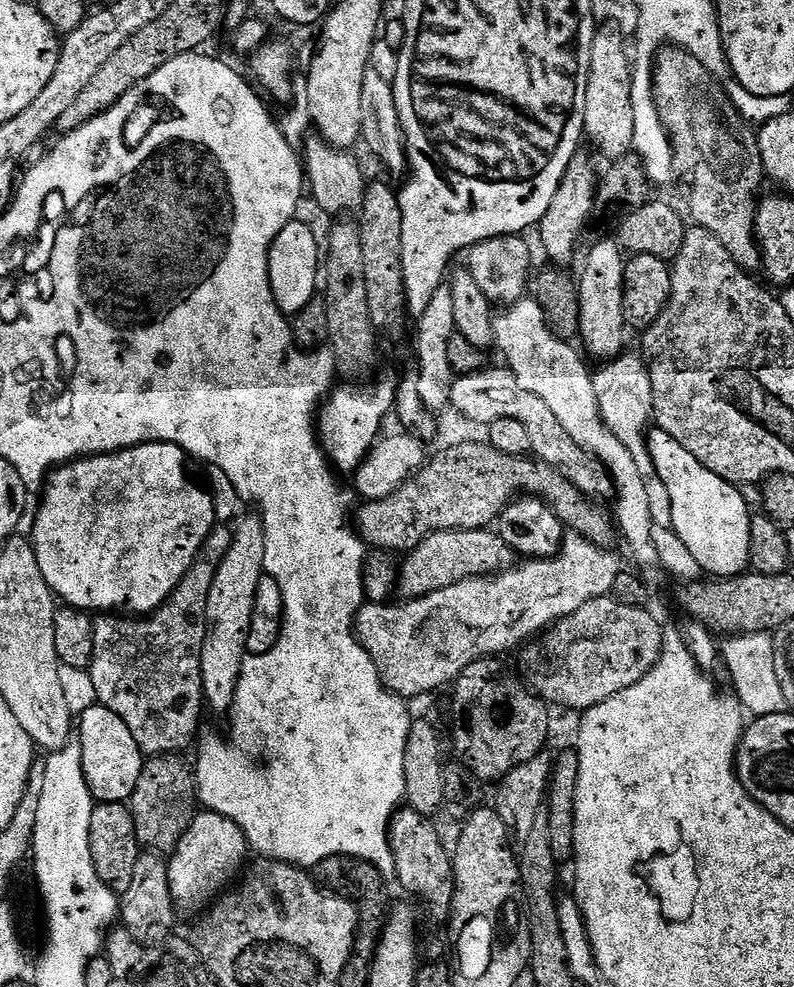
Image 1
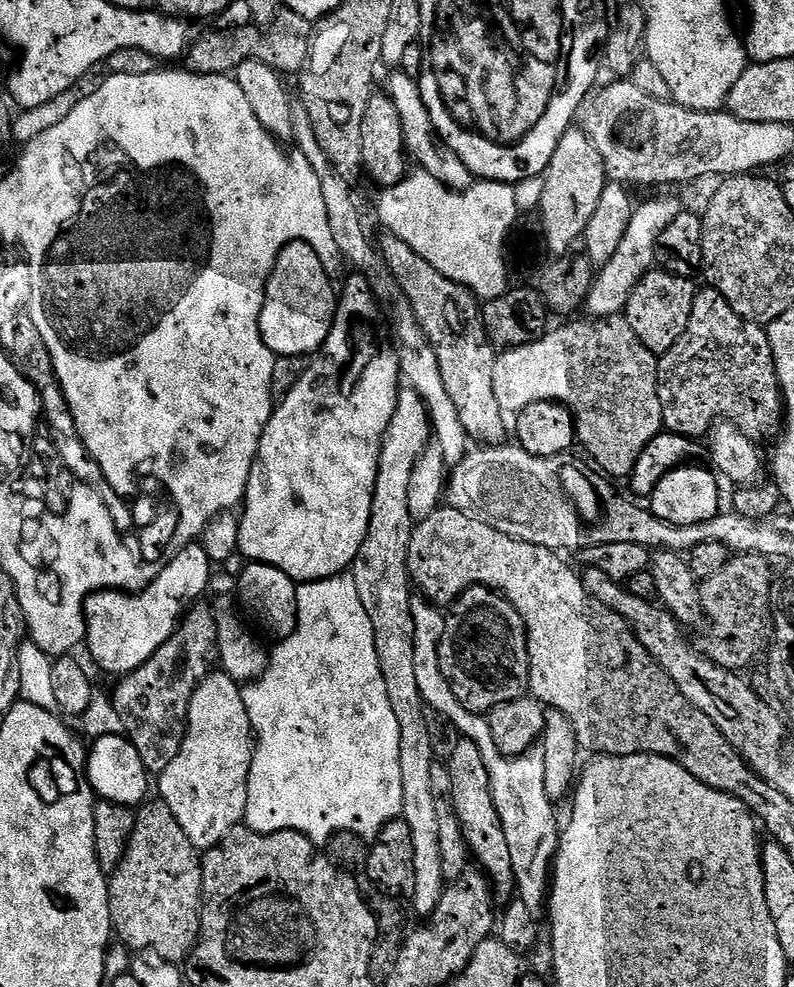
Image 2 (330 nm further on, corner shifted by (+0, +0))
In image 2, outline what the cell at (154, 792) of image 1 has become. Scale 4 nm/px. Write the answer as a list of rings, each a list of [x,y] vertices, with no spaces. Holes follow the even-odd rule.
[[[162,802],[145,803],[136,813],[134,834],[124,861],[108,881],[115,935],[132,948],[145,948],[164,962],[184,962],[200,937],[204,909],[204,865],[201,853]]]

